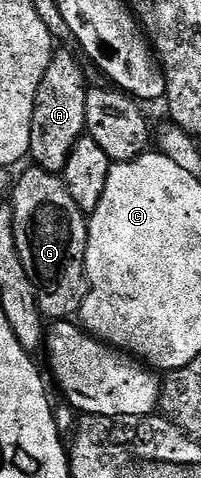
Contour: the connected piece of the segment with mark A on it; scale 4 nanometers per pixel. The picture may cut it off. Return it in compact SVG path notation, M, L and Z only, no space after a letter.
M59 48L52 53L49 68L45 70L45 76L41 76L41 84L37 88L37 96L33 104L33 124L31 125L31 152L30 161L38 169L47 170L51 174L62 175L63 169L69 164L69 156L73 152L73 148L77 144L77 140L84 137L87 129L87 121L85 120L85 104L87 103L87 92L89 81L83 75L84 63L74 58L67 51L67 48Z

